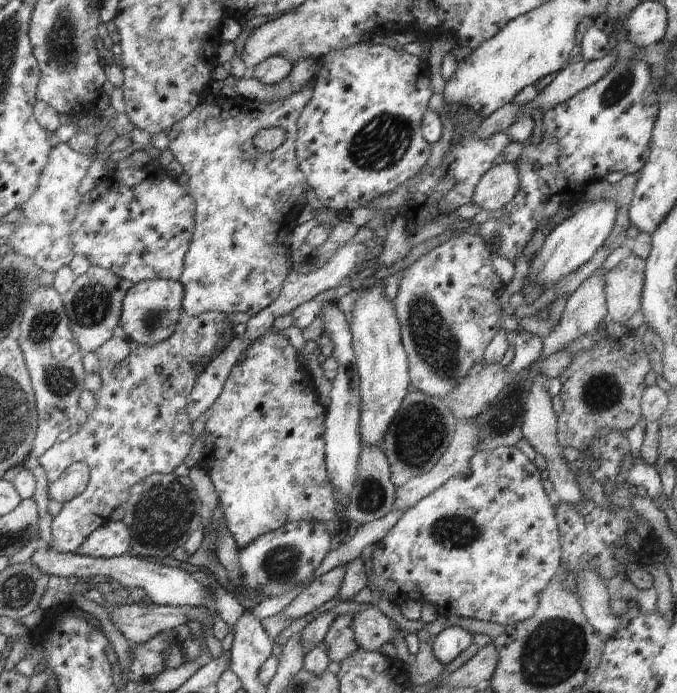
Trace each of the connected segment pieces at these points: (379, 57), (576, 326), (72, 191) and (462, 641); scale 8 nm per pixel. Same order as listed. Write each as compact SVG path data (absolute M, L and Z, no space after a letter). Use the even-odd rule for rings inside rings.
M365 41L345 49L330 51L320 61L320 70L314 78L312 98L308 101L297 120L295 153L300 170L306 177L307 184L312 186L317 199L322 202L323 208L330 208L337 214L341 214L343 212L352 212L352 210L362 206L367 207L374 198L390 194L394 188L398 188L406 180L418 175L420 170L426 166L426 162L430 158L431 148L422 136L421 124L424 113L429 109L428 101L434 93L430 85L427 64L422 61L421 57L412 55L402 48L395 49L382 43L374 45Z
M597 270L594 276L590 276L580 284L572 293L565 304L564 312L560 317L559 323L551 330L551 333L543 340L541 353L538 360L544 360L562 349L566 349L580 337L594 332L608 318L608 312L605 305L604 294L605 275L598 275Z
M58 142L50 149L47 163L39 176L38 188L19 207L24 214L15 222L17 229L9 236L6 249L12 249L27 256L34 260L42 270L54 274L59 268L70 264L75 255L71 239L71 222L82 200L78 194L78 185L86 176L91 162L89 156L76 152L68 143Z
M448 627L434 636L433 655L440 664L448 665L472 644L473 635L462 627Z

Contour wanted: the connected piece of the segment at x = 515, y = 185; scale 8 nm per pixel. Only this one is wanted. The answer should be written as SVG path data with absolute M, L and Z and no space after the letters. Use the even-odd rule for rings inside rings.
M512 163L492 165L487 170L472 195L476 206L488 211L504 208L519 189L519 174Z

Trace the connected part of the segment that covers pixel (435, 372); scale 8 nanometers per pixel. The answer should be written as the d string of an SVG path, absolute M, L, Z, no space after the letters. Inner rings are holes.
M472 229L469 233L462 233L461 236L453 236L450 240L441 243L426 255L420 257L417 261L413 261L407 268L402 271L398 292L393 300L398 322L401 326L401 341L408 359L409 382L418 391L422 391L431 397L444 399L452 391L453 388L469 373L469 370L480 361L483 360L485 348L490 344L490 341L497 335L500 330L501 322L498 320L501 317L501 307L504 299L504 283L500 276L496 274L492 266L494 254L490 250L486 240L484 240L476 230Z

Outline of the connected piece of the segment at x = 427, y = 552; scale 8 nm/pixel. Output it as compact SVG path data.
M498 447L487 451L474 453L466 473L460 473L449 478L440 488L420 499L414 506L405 510L402 518L390 529L390 532L372 546L367 556L372 564L371 574L367 584L371 590L378 588L386 598L384 604L387 609L399 609L405 602L413 600L421 605L430 603L437 606L444 616L463 616L484 622L498 623L503 627L524 622L534 616L540 604L541 592L548 583L560 573L561 546L560 533L555 517L555 508L548 500L548 495L542 486L541 470L517 447Z

